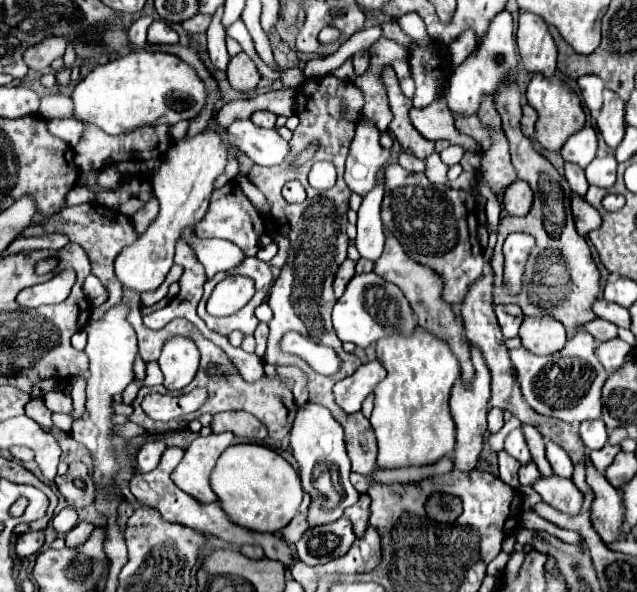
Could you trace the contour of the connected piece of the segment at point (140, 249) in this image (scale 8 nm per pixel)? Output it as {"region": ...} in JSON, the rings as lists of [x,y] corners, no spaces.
{"region":[[[213,128],[169,146],[169,152],[163,156],[159,170],[153,174],[153,192],[159,200],[159,214],[131,246],[123,248],[115,260],[115,274],[123,290],[143,294],[155,292],[161,286],[169,268],[173,266],[175,244],[183,230],[199,224],[209,210],[209,198],[215,188],[215,180],[225,172],[227,166],[227,152],[227,142]]]}

